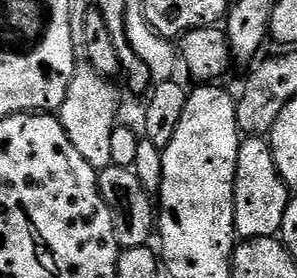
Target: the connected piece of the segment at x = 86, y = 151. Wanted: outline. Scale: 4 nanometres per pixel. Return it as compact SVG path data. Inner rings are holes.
M81 72L74 77L67 88L59 117L71 144L95 168L104 168L111 163L111 136L118 125L117 90L101 75L92 72Z

